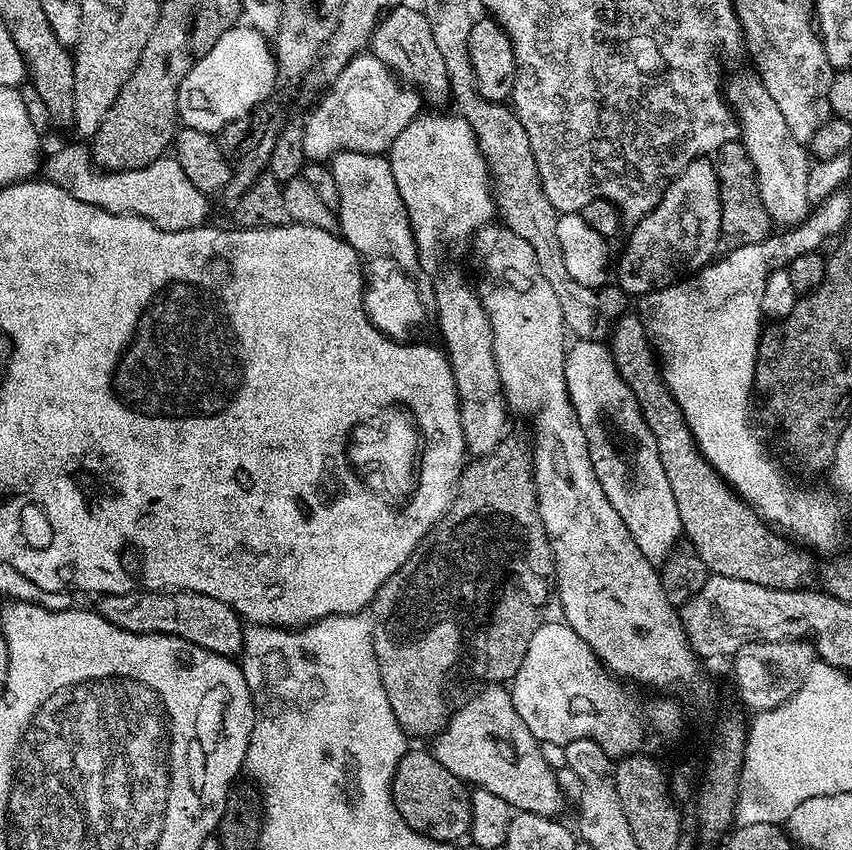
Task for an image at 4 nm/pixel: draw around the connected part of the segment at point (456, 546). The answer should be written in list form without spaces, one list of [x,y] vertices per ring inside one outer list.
[[[504,451],[488,452],[485,456],[469,459],[465,463],[460,482],[456,485],[456,495],[452,498],[452,505],[444,511],[444,517],[431,528],[426,538],[422,538],[422,542],[410,554],[410,558],[406,558],[404,565],[380,587],[370,605],[372,641],[374,654],[378,658],[378,674],[382,674],[382,686],[386,686],[386,698],[390,698],[390,710],[394,710],[398,726],[412,738],[435,737],[436,733],[441,732],[448,724],[448,719],[469,699],[473,690],[481,686],[500,686],[515,678],[518,666],[522,666],[522,658],[526,658],[526,646],[530,646],[530,638],[534,638],[534,630],[538,630],[542,622],[543,616],[540,615],[548,604],[548,596],[550,600],[550,589],[554,584],[552,547],[542,526],[542,518],[538,514],[536,487],[532,481],[532,457],[527,451]]]

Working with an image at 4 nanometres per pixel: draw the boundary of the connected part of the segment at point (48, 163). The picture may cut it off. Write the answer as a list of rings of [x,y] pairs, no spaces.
[[[68,144],[43,161],[42,176],[54,186],[66,190],[66,194],[74,194],[78,202],[109,208],[123,216],[142,216],[167,232],[201,227],[208,214],[209,197],[200,192],[186,174],[182,174],[182,166],[178,166],[174,158],[152,161],[142,169],[110,172],[93,163],[92,153],[85,145],[83,148],[80,144]]]

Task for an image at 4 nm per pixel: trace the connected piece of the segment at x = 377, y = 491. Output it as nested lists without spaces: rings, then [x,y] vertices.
[[[403,401],[394,402],[374,410],[373,413],[359,417],[354,430],[350,430],[348,439],[348,450],[352,456],[346,456],[348,476],[352,480],[358,480],[359,489],[371,500],[379,501],[388,512],[402,510],[404,502],[414,500],[410,490],[414,484],[421,484],[423,481],[423,458],[427,451],[427,435],[424,433],[423,424],[419,424],[419,417],[416,416],[416,409],[410,409],[403,405]]]

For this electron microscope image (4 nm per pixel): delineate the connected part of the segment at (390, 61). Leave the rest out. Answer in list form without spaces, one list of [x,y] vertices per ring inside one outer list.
[[[401,6],[385,11],[372,32],[370,51],[373,56],[378,58],[378,62],[386,65],[405,85],[417,89],[427,103],[428,100],[432,104],[447,105],[449,103],[450,93],[448,91],[446,65],[442,63],[442,54],[438,50],[438,46],[434,46],[434,34],[430,34],[430,22],[419,7]]]

